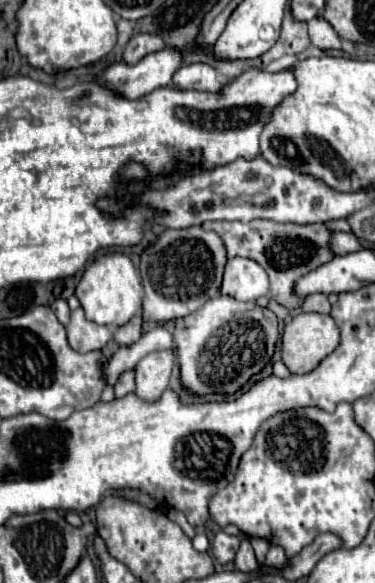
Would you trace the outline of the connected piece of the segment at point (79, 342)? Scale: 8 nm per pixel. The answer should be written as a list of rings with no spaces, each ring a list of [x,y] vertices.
[[[80,307],[76,311],[72,311],[72,317],[70,317],[70,323],[68,323],[66,331],[68,331],[70,347],[78,353],[100,351],[112,339],[110,329],[86,321],[84,311]]]

